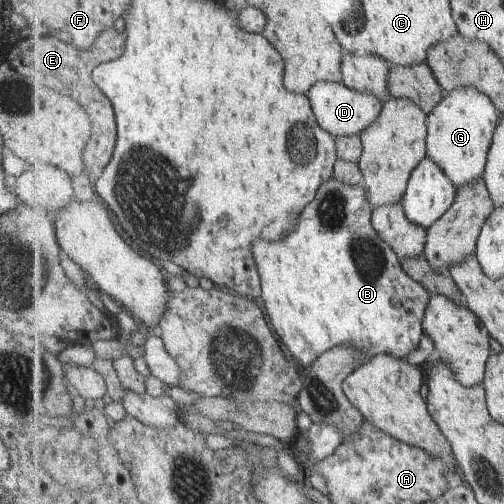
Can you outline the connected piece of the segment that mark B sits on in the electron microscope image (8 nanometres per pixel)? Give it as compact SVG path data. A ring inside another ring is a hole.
M333 177L323 184L313 203L303 210L303 214L299 216L299 224L295 224L295 230L289 236L285 236L283 240L275 242L258 240L254 244L255 261L262 277L262 299L267 310L267 316L269 316L271 326L275 328L275 333L279 336L280 341L283 342L284 347L291 352L292 356L295 356L296 360L299 360L303 368L309 368L312 365L312 361L318 360L321 354L325 354L325 352L335 348L335 346L353 345L362 354L365 353L367 360L380 353L406 359L413 350L419 348L422 342L425 335L423 320L426 317L431 295L427 289L411 278L406 270L403 269L401 258L375 231L372 224L372 216L373 208L370 201L367 200L367 189L363 184L360 186L349 186L349 184L343 184L343 182L339 182L337 178Z

